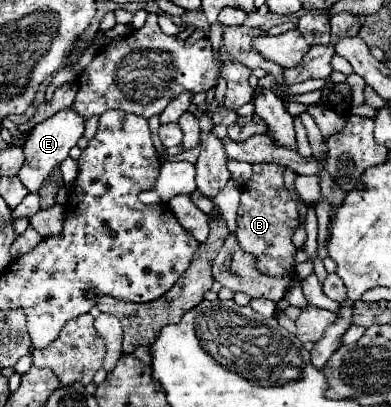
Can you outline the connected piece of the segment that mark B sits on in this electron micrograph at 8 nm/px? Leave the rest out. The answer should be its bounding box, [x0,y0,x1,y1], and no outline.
[237,164,299,276]

